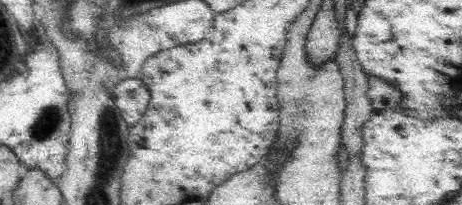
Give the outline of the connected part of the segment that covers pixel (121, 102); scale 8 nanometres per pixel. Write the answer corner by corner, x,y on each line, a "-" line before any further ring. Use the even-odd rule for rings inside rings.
137,77
115,83
110,91
113,105
121,113
125,125
132,126
143,117
149,102
149,94

